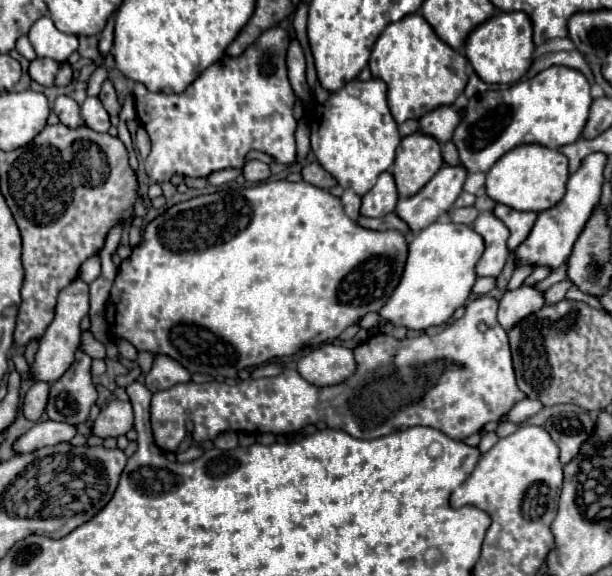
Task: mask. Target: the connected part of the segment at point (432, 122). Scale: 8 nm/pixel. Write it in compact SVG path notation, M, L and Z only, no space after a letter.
M456 105L438 107L436 111L430 111L420 119L420 131L432 135L440 143L446 143L452 139L452 131L456 129L456 123L460 123L460 107Z

